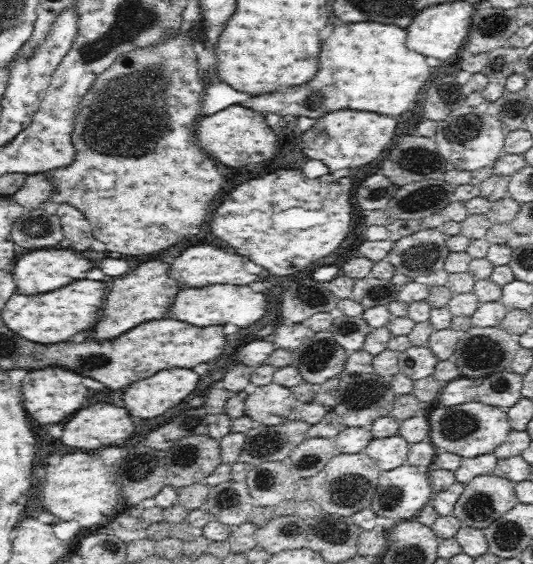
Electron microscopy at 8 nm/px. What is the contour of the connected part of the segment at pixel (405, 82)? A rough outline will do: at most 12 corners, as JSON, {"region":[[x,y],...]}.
{"region":[[334,27],[312,81],[240,105],[400,115],[430,73],[404,28]]}

